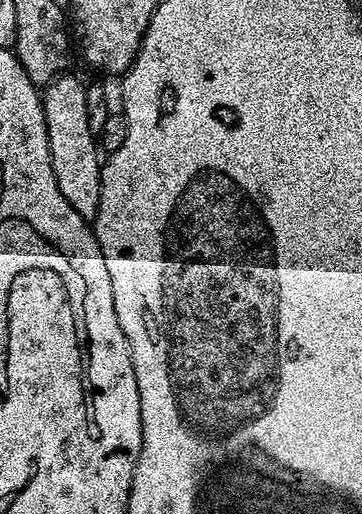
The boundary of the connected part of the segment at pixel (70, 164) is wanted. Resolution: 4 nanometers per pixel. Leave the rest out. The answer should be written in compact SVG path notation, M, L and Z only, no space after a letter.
M69 76L56 77L50 85L44 86L41 99L41 106L45 109L51 167L55 171L59 191L63 191L63 199L67 199L67 203L71 203L71 207L75 207L75 211L79 211L81 217L93 219L99 211L103 161L102 158L97 158L99 145L87 127L86 82Z

